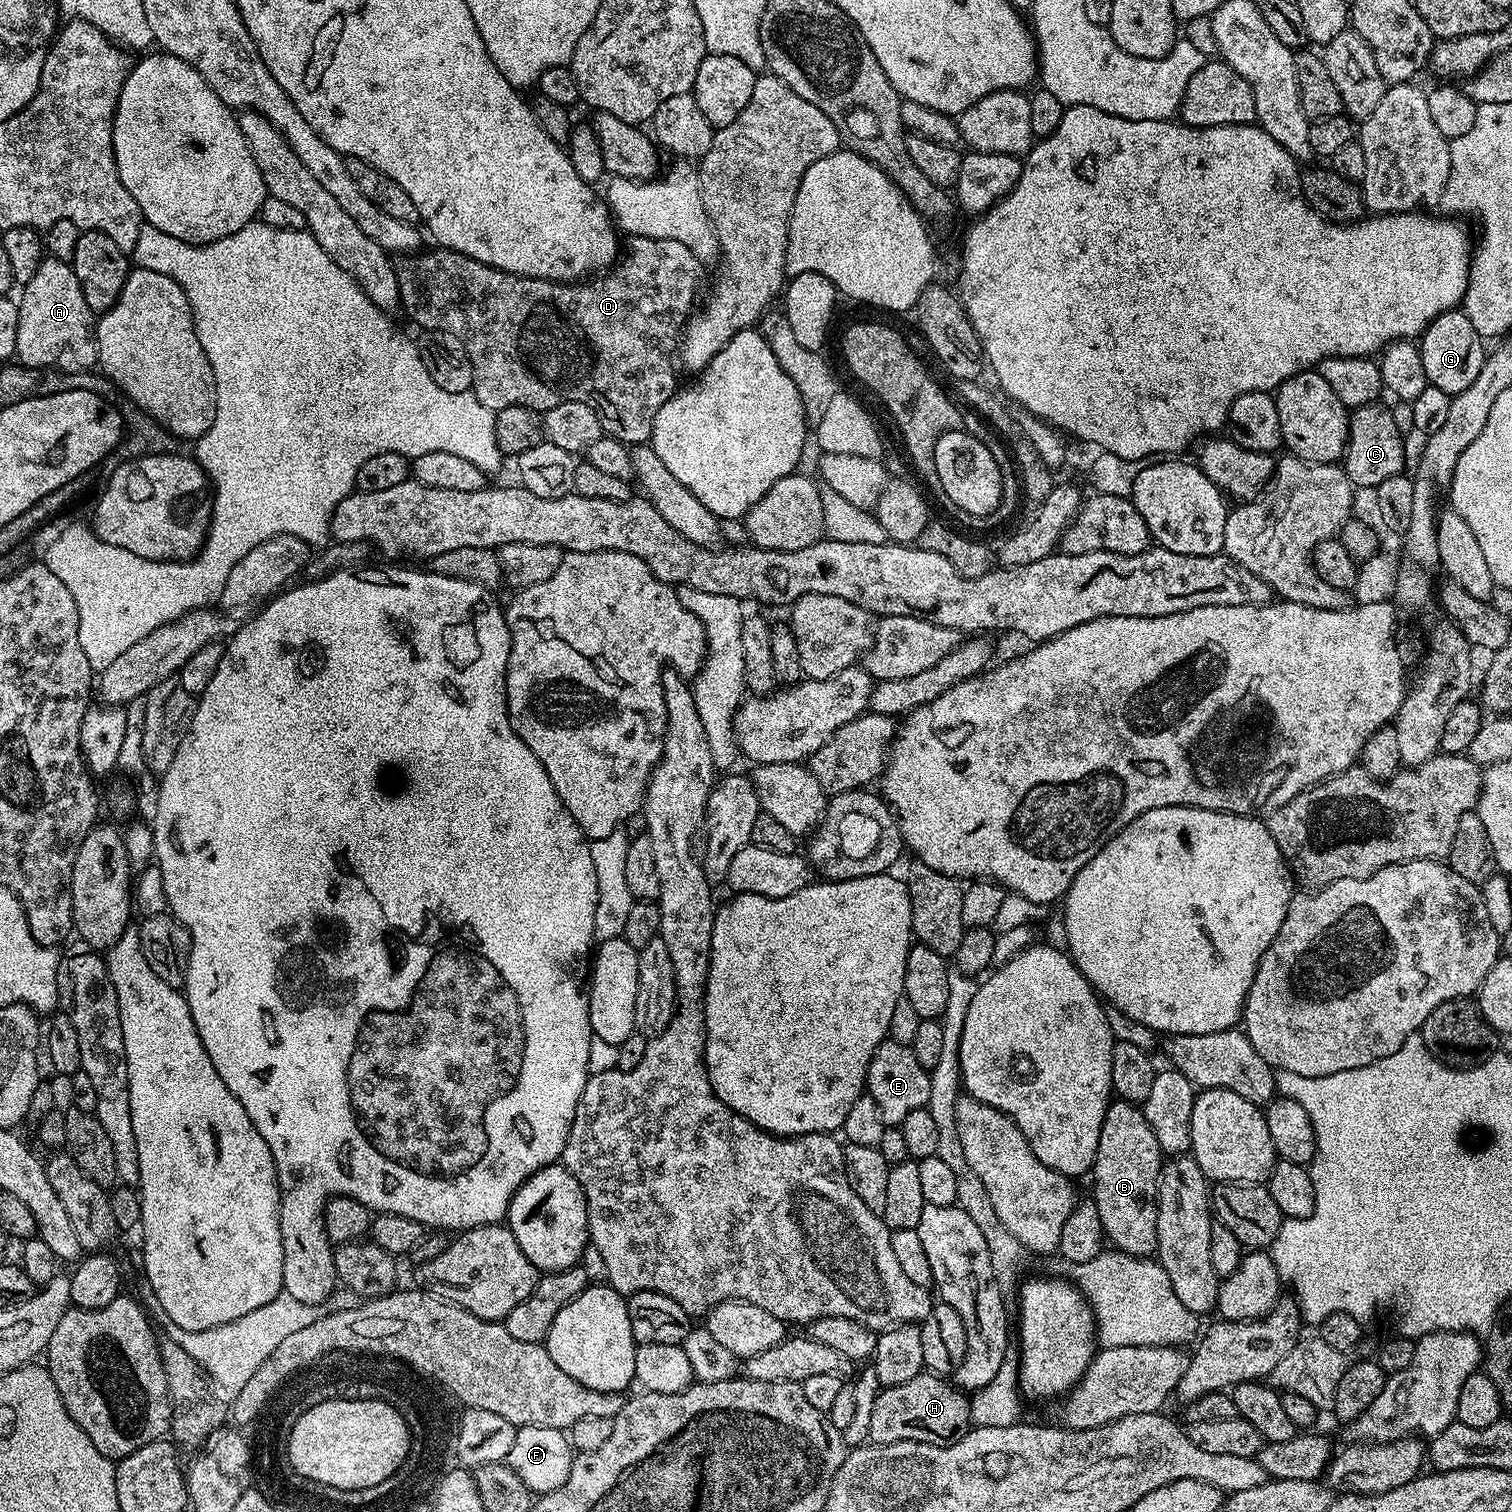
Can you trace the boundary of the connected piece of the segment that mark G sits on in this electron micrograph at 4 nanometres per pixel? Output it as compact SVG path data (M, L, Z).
M1462 310L1443 312L1441 316L1436 316L1434 322L1430 322L1430 326L1420 333L1418 343L1422 370L1426 370L1428 383L1438 386L1438 390L1446 390L1448 396L1453 397L1466 390L1466 386L1478 378L1484 365L1485 341L1474 330L1474 326L1470 326L1470 318Z

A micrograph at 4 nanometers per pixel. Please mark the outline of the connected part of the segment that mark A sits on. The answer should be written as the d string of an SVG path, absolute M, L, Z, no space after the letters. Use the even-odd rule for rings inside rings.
M45 258L38 266L38 274L23 285L24 297L19 297L20 317L18 318L18 346L15 359L31 368L54 368L61 372L82 372L97 367L96 334L94 313L82 298L82 286L74 274L71 263L66 260Z

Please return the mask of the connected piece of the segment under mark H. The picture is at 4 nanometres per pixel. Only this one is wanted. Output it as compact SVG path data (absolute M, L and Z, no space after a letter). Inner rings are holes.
M927 1370L919 1376L910 1378L910 1382L902 1382L902 1386L881 1388L876 1394L874 1410L870 1414L870 1430L868 1440L873 1444L894 1444L903 1440L924 1442L926 1444L952 1444L955 1440L961 1440L973 1427L971 1420L971 1406L969 1397L955 1383L948 1384L943 1375L933 1374Z

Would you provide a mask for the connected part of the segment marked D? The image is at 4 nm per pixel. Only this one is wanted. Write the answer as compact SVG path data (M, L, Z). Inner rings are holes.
M633 236L630 243L632 243L632 249L624 257L621 255L612 267L601 275L604 276L601 280L588 278L583 282L557 282L539 280L533 276L510 274L489 264L478 262L461 252L451 252L449 248L439 246L433 247L433 252L421 250L415 254L405 255L401 259L404 261L396 264L402 312L405 312L420 327L420 330L445 332L458 338L458 342L462 342L474 370L471 391L478 398L478 402L482 402L482 406L489 408L493 414L501 412L506 406L526 406L543 414L554 406L562 406L562 402L586 402L586 406L590 406L599 414L601 429L607 435L620 440L626 446L647 445L652 439L652 427L658 410L662 410L664 403L678 391L678 383L676 384L678 364L674 357L677 355L678 341L688 322L688 317L697 307L696 295L700 292L700 279L704 276L702 270L704 268L701 261L680 242L674 242L668 238Z

